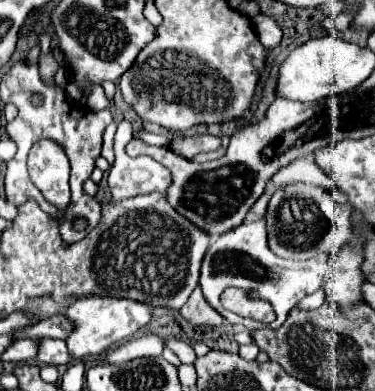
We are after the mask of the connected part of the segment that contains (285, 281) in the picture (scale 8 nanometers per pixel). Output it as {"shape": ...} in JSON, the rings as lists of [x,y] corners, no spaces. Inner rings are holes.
{"shape":[[[260,218],[254,222],[242,222],[240,226],[224,232],[214,244],[210,244],[210,248],[202,260],[202,268],[200,268],[200,288],[202,288],[206,302],[218,314],[222,314],[228,322],[244,324],[250,330],[266,328],[268,324],[256,322],[252,318],[242,318],[234,312],[224,310],[220,304],[222,290],[226,286],[238,286],[254,300],[268,300],[276,312],[274,328],[278,328],[286,320],[288,312],[304,296],[316,292],[322,286],[322,280],[328,274],[328,266],[330,266],[330,262],[324,256],[318,256],[318,258],[312,258],[306,262],[296,262],[296,260],[284,260],[284,258],[278,258],[276,254],[272,254],[268,248],[268,242],[266,242],[266,222],[264,222],[264,218]]]}

